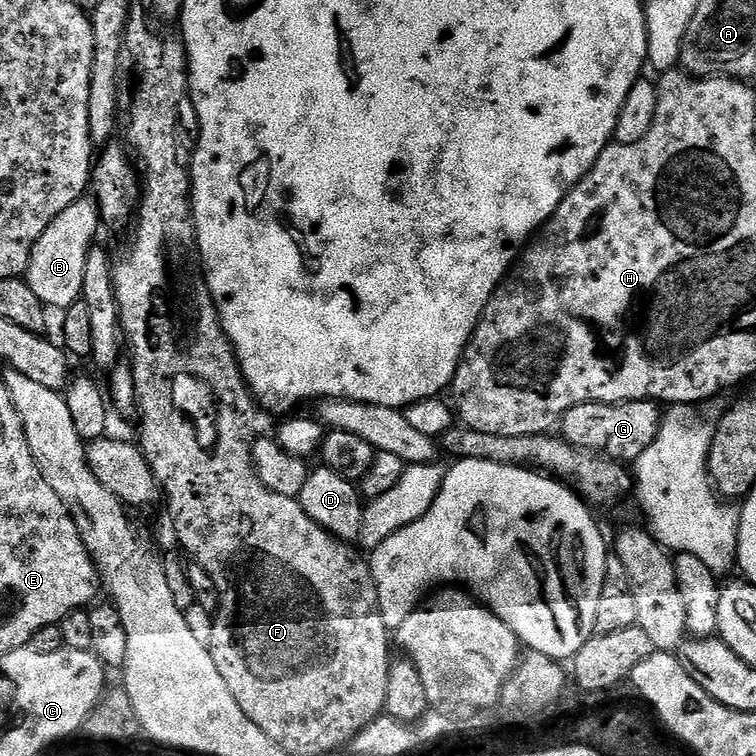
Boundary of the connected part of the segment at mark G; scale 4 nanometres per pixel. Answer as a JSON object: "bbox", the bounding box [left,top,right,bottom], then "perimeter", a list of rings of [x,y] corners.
{"bbox":[558,400,662,462],"perimeter":[[[627,400],[621,404],[603,404],[602,402],[586,402],[566,410],[566,414],[558,421],[558,432],[564,441],[581,449],[601,453],[617,462],[634,462],[658,438],[662,423],[661,405],[655,400]]]}

